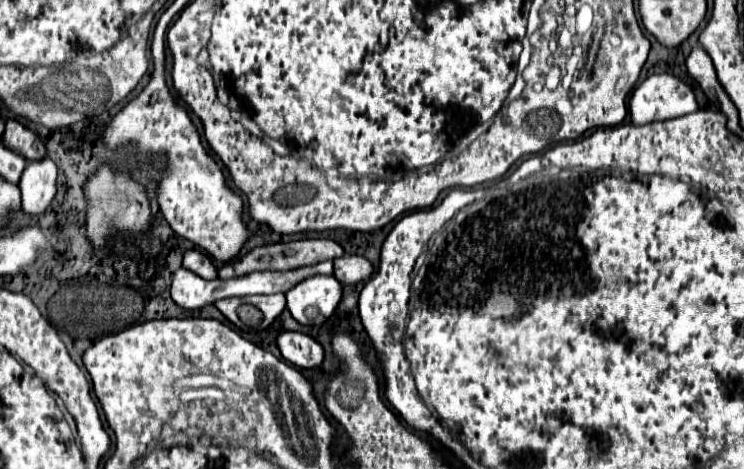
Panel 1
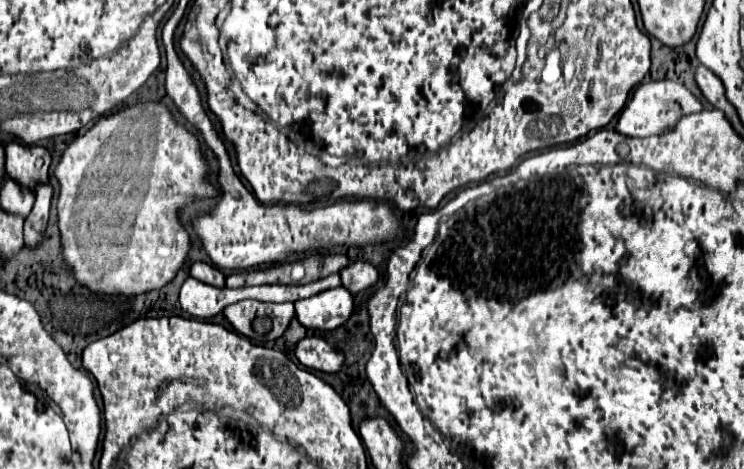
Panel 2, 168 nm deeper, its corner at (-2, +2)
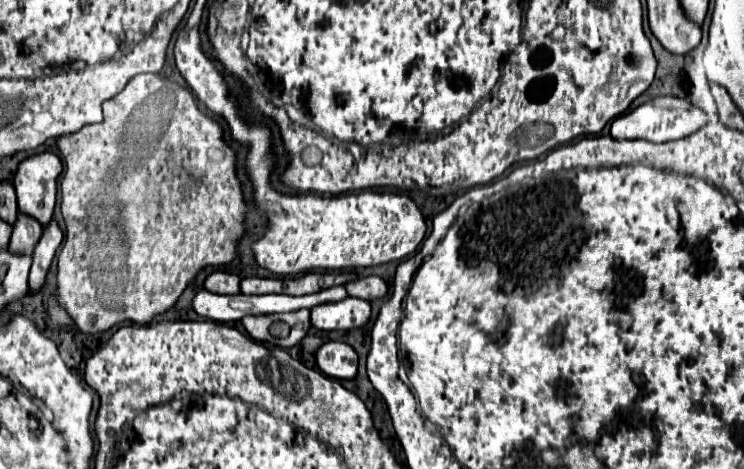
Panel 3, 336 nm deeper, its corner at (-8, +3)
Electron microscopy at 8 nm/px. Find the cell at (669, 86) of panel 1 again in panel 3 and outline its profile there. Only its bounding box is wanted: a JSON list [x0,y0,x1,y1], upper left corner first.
[610,96,708,142]

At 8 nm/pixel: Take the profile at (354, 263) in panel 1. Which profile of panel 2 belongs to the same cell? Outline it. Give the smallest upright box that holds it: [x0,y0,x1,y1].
[340,261,378,295]

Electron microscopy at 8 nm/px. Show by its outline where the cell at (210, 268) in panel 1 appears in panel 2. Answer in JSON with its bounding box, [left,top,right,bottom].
[190,261,226,287]

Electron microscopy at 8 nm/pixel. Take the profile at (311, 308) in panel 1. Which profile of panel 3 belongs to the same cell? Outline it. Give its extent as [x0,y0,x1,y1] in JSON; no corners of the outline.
[310,298,370,330]

